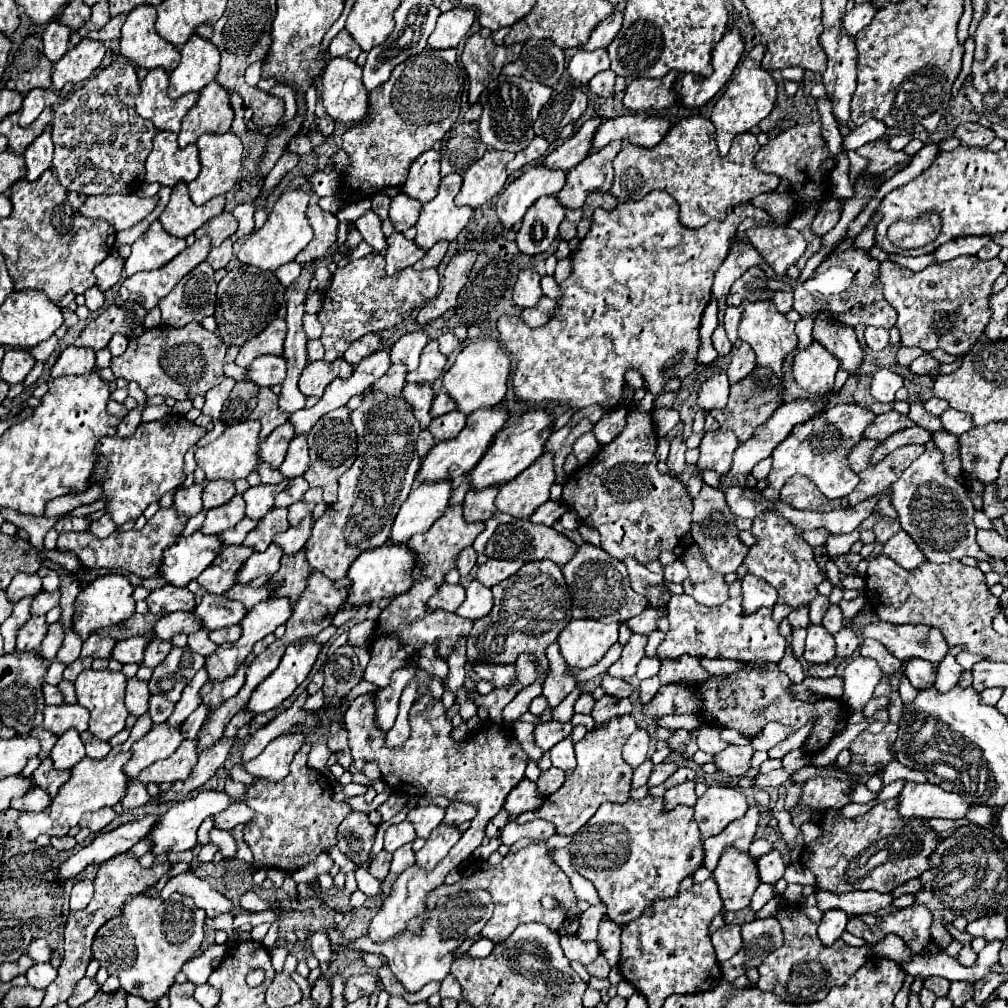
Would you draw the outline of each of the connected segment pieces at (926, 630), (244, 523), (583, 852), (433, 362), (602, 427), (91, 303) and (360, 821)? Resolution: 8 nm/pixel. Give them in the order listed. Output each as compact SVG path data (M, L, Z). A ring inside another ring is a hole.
M865 613L865 615L855 615L853 617L853 625L855 629L863 635L863 637L871 637L875 641L879 641L891 655L895 655L897 659L905 661L909 657L919 657L919 659L925 659L933 665L941 663L945 659L945 655L949 653L949 645L945 641L945 637L941 635L941 631L937 631L935 627L925 627L925 625L889 625L889 623L883 623L877 619L875 613Z
M249 517L241 519L241 523L239 523L237 527L233 527L233 529L229 529L229 531L221 533L223 543L225 543L225 545L241 545L243 539L247 537L247 533L257 527L257 523L259 523L259 519L249 519Z
M645 797L641 801L627 799L625 803L605 803L597 809L597 813L573 835L573 841L567 845L573 855L573 867L585 879L589 879L599 899L607 905L607 917L625 925L641 915L641 909L649 907L649 903L657 899L673 897L679 891L679 883L689 873L697 871L703 863L703 847L701 833L697 825L693 825L693 809L679 807L673 811L663 809L663 799Z
M429 341L425 349L421 351L419 367L407 373L407 381L409 383L425 383L425 381L433 383L445 371L445 365L447 365L447 357L439 351L437 341Z
M619 405L613 411L609 411L595 427L593 427L593 435L597 437L597 441L601 445L611 443L623 429L627 423L627 407Z
M95 285L95 287L89 287L85 293L85 305L89 307L89 311L97 311L103 307L105 303L105 297L103 297L103 291Z
M353 811L339 825L337 847L357 867L369 867L375 833L377 833L377 827L369 823L367 813Z

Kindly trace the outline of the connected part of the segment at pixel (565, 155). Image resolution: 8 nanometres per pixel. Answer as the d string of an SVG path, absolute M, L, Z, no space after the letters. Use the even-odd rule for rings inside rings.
M595 117L595 119L589 119L581 125L581 129L569 137L563 145L559 145L553 153L549 153L545 157L545 165L555 169L573 169L577 163L581 163L589 153L591 153L591 143L593 143L593 135L597 131L597 127L601 125L601 117Z

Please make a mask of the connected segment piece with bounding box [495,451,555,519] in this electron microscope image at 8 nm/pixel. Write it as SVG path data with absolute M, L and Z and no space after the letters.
M545 451L531 467L499 487L495 505L499 511L505 511L515 519L527 519L539 505L549 501L549 487L553 481L553 453Z

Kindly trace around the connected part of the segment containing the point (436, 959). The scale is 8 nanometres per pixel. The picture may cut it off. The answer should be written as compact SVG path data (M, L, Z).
M457 891L453 895L441 897L431 913L427 913L427 919L419 933L403 931L397 937L391 937L383 943L373 943L369 937L355 939L347 943L349 947L361 949L371 953L371 949L383 957L387 957L389 967L393 975L403 983L403 987L411 993L419 991L429 981L443 981L449 975L449 967L453 963L453 951L471 935L481 933L485 923L493 915L493 899L487 891Z

